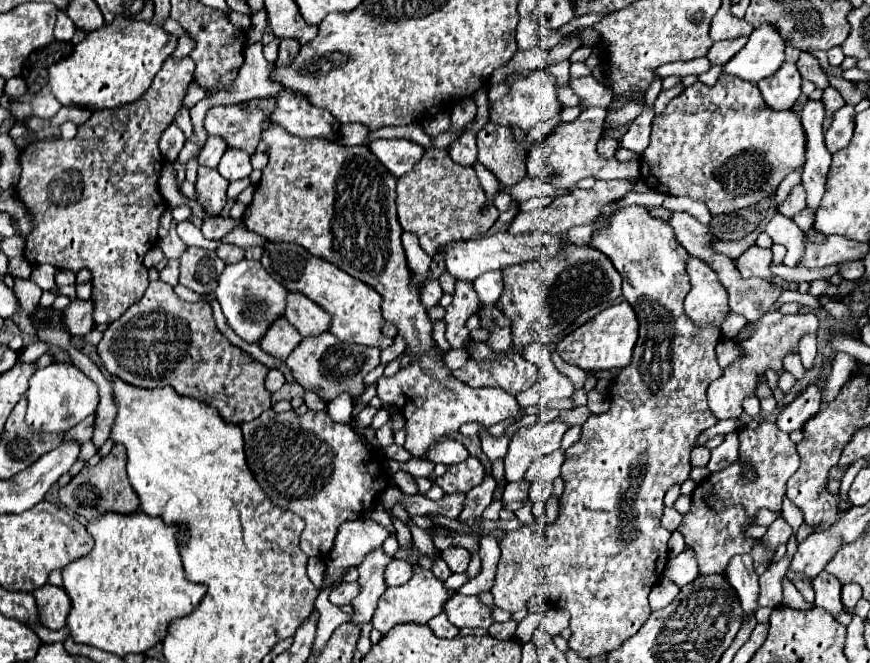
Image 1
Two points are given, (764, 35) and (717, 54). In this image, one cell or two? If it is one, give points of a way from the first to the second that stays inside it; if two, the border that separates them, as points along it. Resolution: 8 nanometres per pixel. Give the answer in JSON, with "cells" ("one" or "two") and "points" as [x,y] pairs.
{"cells":"two","points":[[722,65],[729,62],[733,56],[736,56],[737,52],[748,42],[748,39]]}

